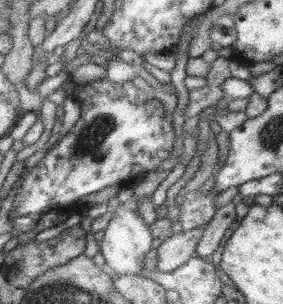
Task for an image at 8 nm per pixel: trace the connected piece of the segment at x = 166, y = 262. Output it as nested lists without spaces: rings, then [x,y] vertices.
[[[207,225],[199,226],[189,232],[177,232],[162,239],[161,244],[156,248],[157,266],[154,275],[158,276],[159,272],[171,272],[179,268],[189,257],[194,254],[197,241],[204,235],[203,231]]]

